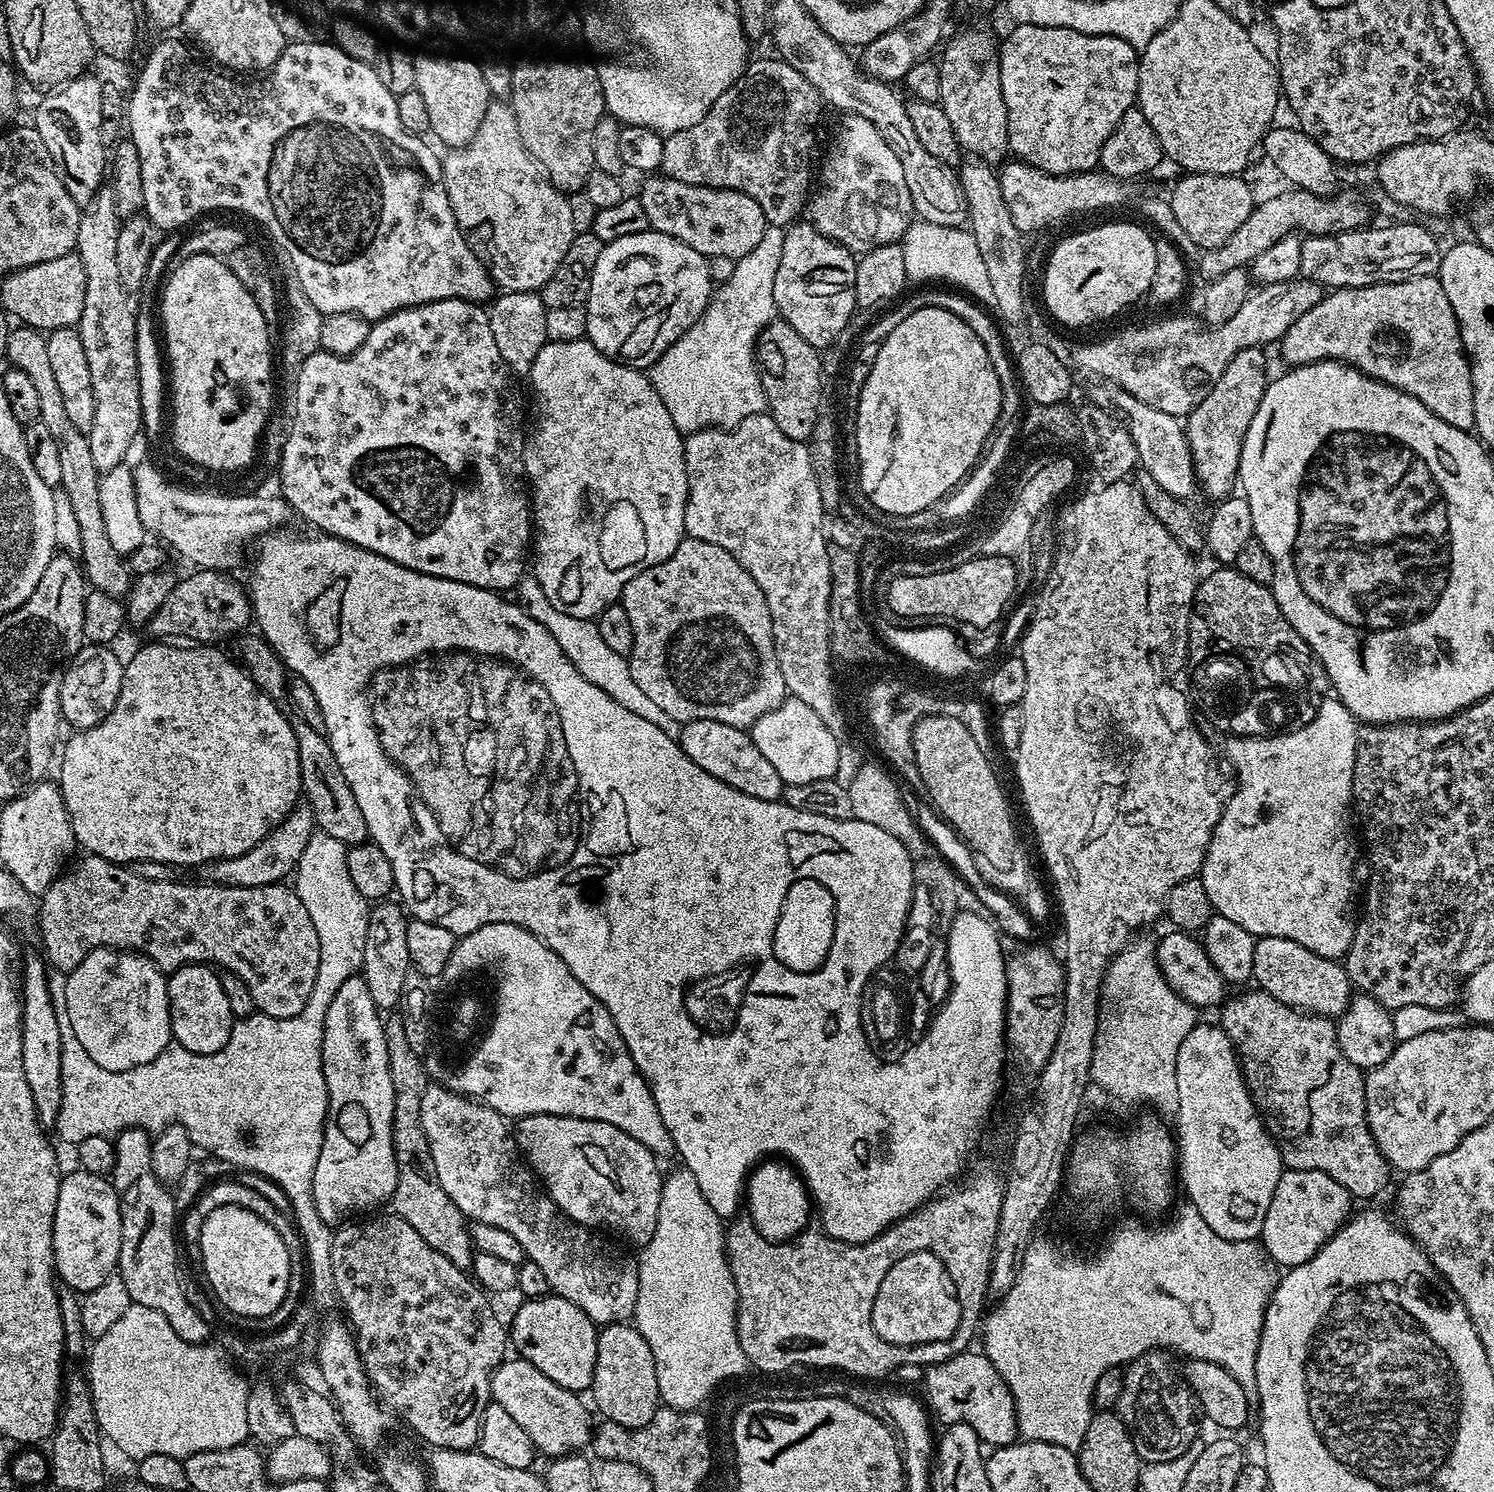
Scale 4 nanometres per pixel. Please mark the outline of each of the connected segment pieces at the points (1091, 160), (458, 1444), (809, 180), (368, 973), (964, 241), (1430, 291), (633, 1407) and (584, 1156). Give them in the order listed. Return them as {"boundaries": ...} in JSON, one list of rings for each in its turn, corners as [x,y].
{"boundaries":[[[[1016,24],[1008,37],[1000,40],[1000,73],[1002,74],[1002,98],[1008,111],[1008,150],[1017,161],[1030,168],[1037,168],[1051,176],[1075,176],[1078,172],[1091,172],[1099,165],[1102,146],[1106,146],[1106,138],[1114,134],[1118,122],[1122,122],[1122,114],[1137,103],[1138,70],[1140,69],[1140,52],[1130,42],[1122,42],[1122,38],[1113,36],[1095,36],[1082,34],[1078,30],[1070,30],[1062,26],[1034,26],[1033,24]]],[[[389,1214],[389,1216],[376,1216],[364,1218],[360,1225],[348,1222],[343,1226],[337,1227],[332,1233],[332,1249],[330,1250],[330,1262],[332,1263],[332,1277],[334,1278],[334,1296],[340,1299],[340,1304],[344,1307],[346,1323],[355,1337],[357,1354],[361,1358],[361,1364],[364,1367],[368,1380],[375,1391],[375,1395],[405,1425],[412,1427],[422,1439],[432,1448],[449,1448],[450,1450],[473,1451],[480,1443],[480,1427],[486,1406],[492,1400],[492,1371],[506,1358],[504,1344],[509,1343],[510,1332],[500,1321],[498,1313],[492,1309],[489,1297],[483,1288],[476,1283],[475,1279],[465,1269],[454,1266],[446,1254],[438,1254],[410,1222],[406,1222],[400,1216]]],[[[779,58],[771,59],[753,59],[746,74],[720,95],[702,122],[666,137],[659,171],[690,186],[729,188],[746,194],[762,206],[769,225],[788,226],[801,219],[800,211],[803,208],[805,211],[814,184],[812,147],[816,144],[816,123],[820,120],[822,101],[818,90],[814,90],[814,86],[810,86],[794,66]]],[[[380,902],[368,913],[366,926],[366,950],[362,975],[366,986],[370,986],[370,998],[374,998],[376,1007],[387,1010],[404,999],[404,983],[413,971],[410,962],[410,949],[406,947],[406,930],[409,917],[399,903]]],[[[917,219],[904,231],[900,249],[909,281],[945,280],[945,285],[967,294],[981,305],[993,303],[994,289],[990,286],[990,274],[986,274],[986,262],[982,262],[978,242],[972,237],[971,231],[960,226],[938,226]]],[[[1439,275],[1419,276],[1418,278],[1410,278],[1406,282],[1394,282],[1393,284],[1375,284],[1365,288],[1338,288],[1329,291],[1324,299],[1318,302],[1318,306],[1314,306],[1314,310],[1306,310],[1306,314],[1302,314],[1302,318],[1298,318],[1298,322],[1294,322],[1294,326],[1290,326],[1290,330],[1286,330],[1283,340],[1279,341],[1279,348],[1281,354],[1284,355],[1285,365],[1313,364],[1319,360],[1341,360],[1348,367],[1356,368],[1362,374],[1366,374],[1386,386],[1394,386],[1406,394],[1418,398],[1418,402],[1422,402],[1422,406],[1426,406],[1426,410],[1430,410],[1430,414],[1442,418],[1442,422],[1450,422],[1450,426],[1458,426],[1458,430],[1466,430],[1467,432],[1472,432],[1475,429],[1472,361],[1468,359],[1464,349],[1460,323],[1454,314],[1454,306],[1450,306],[1450,298],[1446,298],[1446,290],[1442,290]]],[[[631,1323],[605,1324],[598,1332],[598,1358],[594,1366],[594,1382],[590,1389],[590,1396],[596,1399],[595,1411],[601,1412],[604,1420],[618,1422],[618,1426],[627,1428],[641,1428],[650,1422],[648,1416],[654,1414],[660,1407],[660,1391],[658,1390],[658,1370],[654,1366],[654,1354],[650,1354],[650,1346],[646,1338]]],[[[554,1114],[519,1117],[514,1135],[521,1157],[546,1182],[549,1198],[571,1220],[589,1230],[617,1232],[621,1241],[629,1240],[635,1246],[646,1245],[654,1238],[662,1171],[656,1165],[657,1157],[642,1142],[634,1142],[630,1134],[606,1122]]]]}

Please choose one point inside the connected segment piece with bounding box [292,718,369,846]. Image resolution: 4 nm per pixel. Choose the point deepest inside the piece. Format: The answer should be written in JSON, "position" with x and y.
{"position":[324,787]}

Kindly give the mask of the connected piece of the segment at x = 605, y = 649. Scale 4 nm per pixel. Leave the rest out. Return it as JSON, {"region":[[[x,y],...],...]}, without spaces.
{"region":[[[525,574],[520,579],[520,583],[514,589],[514,596],[522,611],[530,618],[534,618],[534,622],[541,624],[554,638],[554,642],[558,642],[558,646],[562,646],[562,654],[566,654],[566,658],[570,658],[574,670],[578,670],[578,674],[582,674],[582,678],[586,678],[586,682],[594,682],[594,686],[598,686],[598,690],[610,694],[610,698],[614,698],[614,702],[626,706],[626,710],[638,714],[638,718],[646,718],[646,722],[654,722],[654,726],[658,726],[658,730],[662,730],[662,734],[666,734],[666,738],[679,741],[682,725],[674,718],[670,718],[670,714],[662,711],[634,683],[634,674],[630,674],[628,657],[616,653],[602,639],[602,634],[598,634],[595,619],[583,620],[574,618],[574,614],[562,614],[562,610],[554,610],[554,606],[550,606],[550,598],[546,598],[546,594],[542,594],[542,586],[534,574]]]}

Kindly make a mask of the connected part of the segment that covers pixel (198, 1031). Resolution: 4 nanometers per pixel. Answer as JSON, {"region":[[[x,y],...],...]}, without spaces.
{"region":[[[187,964],[185,968],[180,968],[167,977],[168,982],[168,1005],[170,1006],[170,1026],[172,1027],[172,1038],[175,1043],[182,1045],[186,1050],[190,1050],[194,1054],[214,1054],[218,1050],[222,1050],[226,1046],[226,1042],[232,1033],[234,1017],[230,1010],[230,1001],[226,999],[226,990],[222,990],[222,982],[215,967],[206,964]]]}

